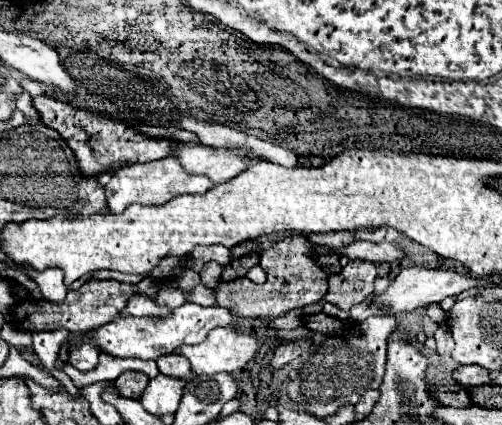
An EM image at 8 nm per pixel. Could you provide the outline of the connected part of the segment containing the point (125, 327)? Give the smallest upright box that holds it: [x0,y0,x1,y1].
[71,304,233,360]

